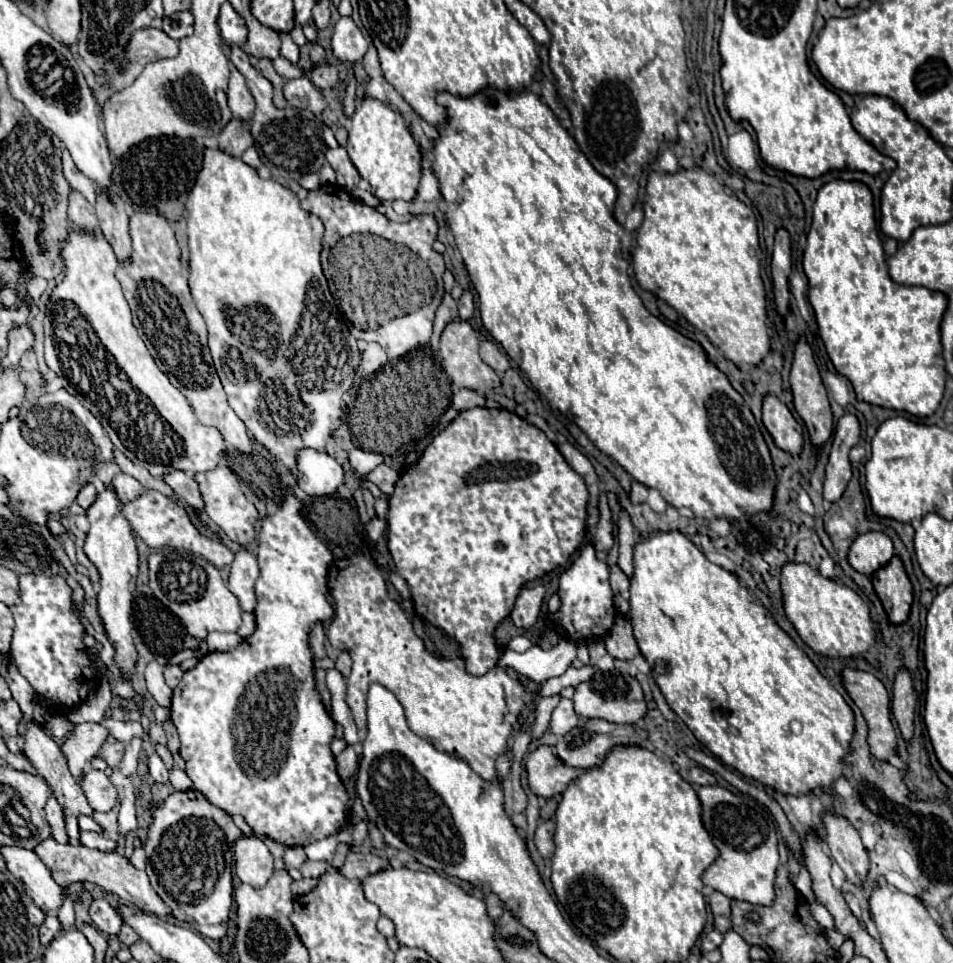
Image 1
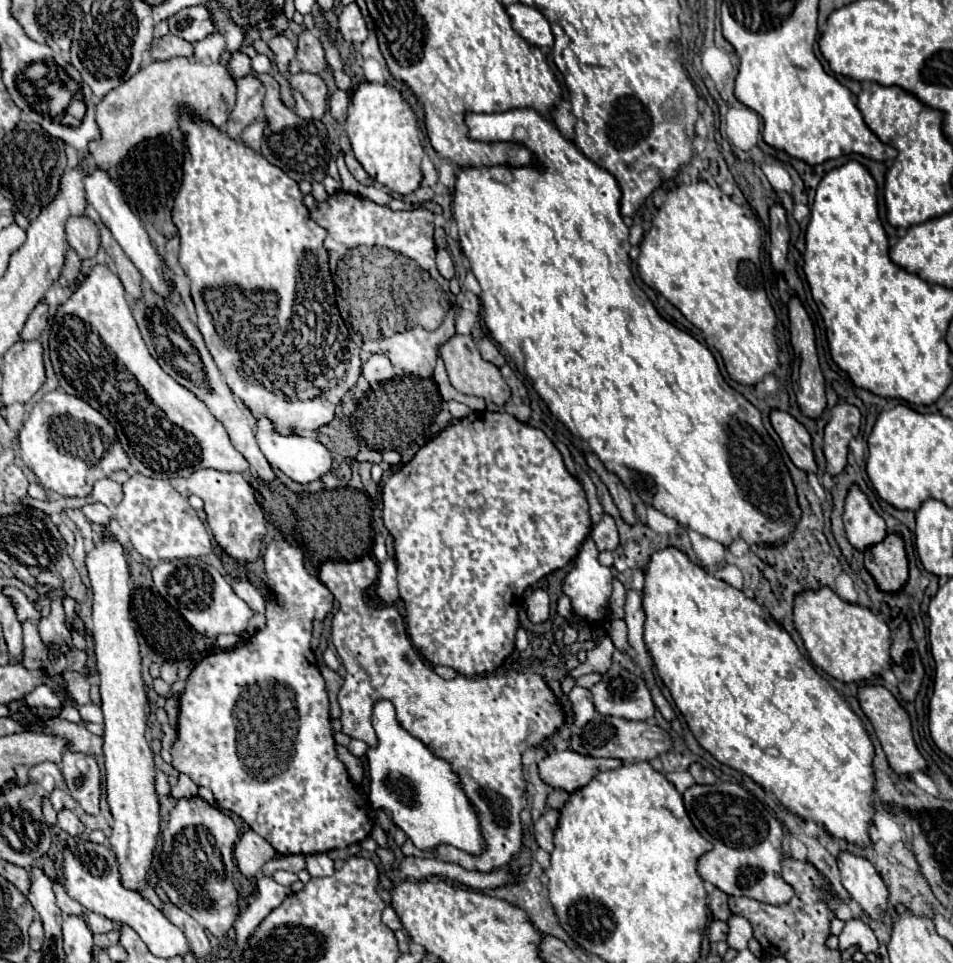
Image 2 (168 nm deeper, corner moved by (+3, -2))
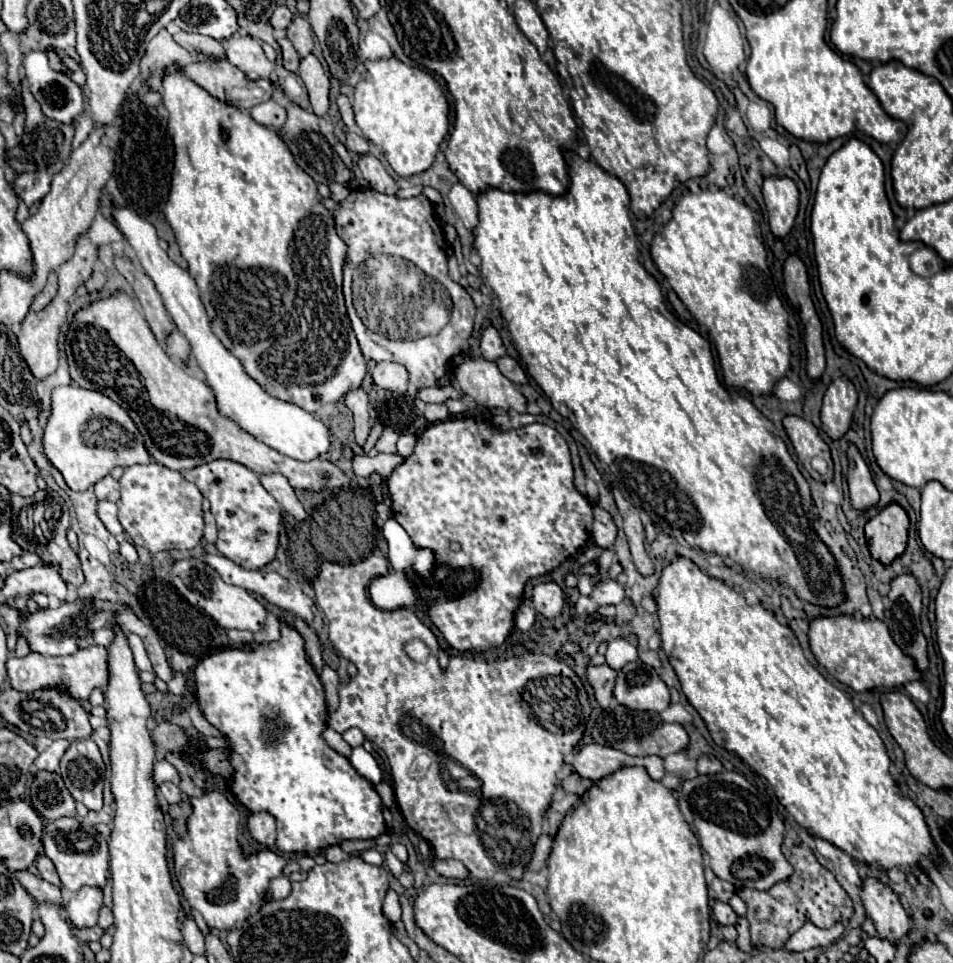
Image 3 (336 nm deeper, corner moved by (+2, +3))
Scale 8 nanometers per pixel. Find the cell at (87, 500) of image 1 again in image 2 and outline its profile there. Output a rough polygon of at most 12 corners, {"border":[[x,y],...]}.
{"border":[[88,503],[82,513],[98,525],[108,525],[112,513],[102,503]]}

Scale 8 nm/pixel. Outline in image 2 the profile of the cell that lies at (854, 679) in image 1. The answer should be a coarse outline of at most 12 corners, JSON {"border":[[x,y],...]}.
{"border":[[882,685],[858,703],[898,775],[926,771],[910,719]]}

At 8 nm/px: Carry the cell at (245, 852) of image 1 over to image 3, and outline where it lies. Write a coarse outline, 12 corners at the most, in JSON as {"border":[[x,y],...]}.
{"border":[[269,812],[249,816],[251,836],[275,844],[275,820]]}

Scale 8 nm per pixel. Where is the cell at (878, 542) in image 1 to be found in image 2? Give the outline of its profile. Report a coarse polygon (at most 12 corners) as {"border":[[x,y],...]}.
{"border":[[852,487],[844,527],[858,551],[888,535],[884,519],[866,495]]}

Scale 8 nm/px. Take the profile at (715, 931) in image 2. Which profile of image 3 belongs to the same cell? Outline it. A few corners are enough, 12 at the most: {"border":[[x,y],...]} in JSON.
{"border":[[727,902],[713,906],[719,924],[737,924],[739,916]]}

